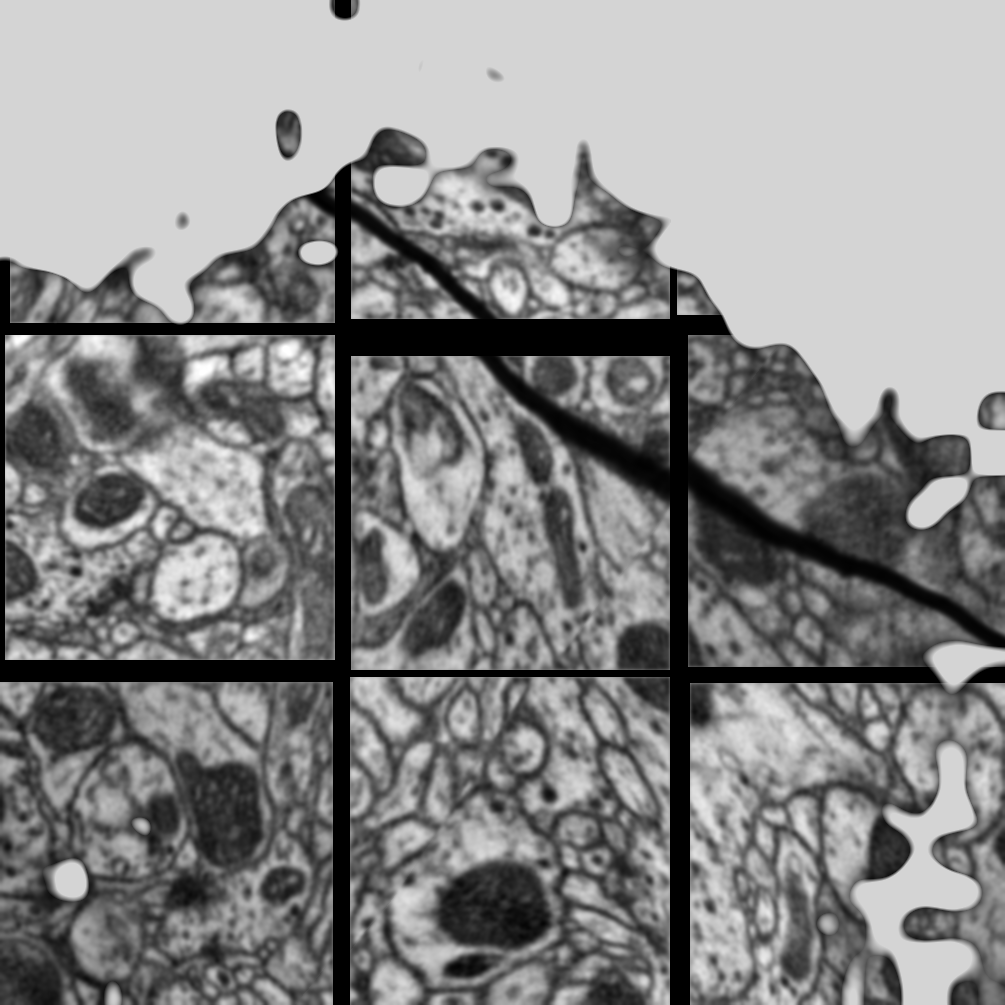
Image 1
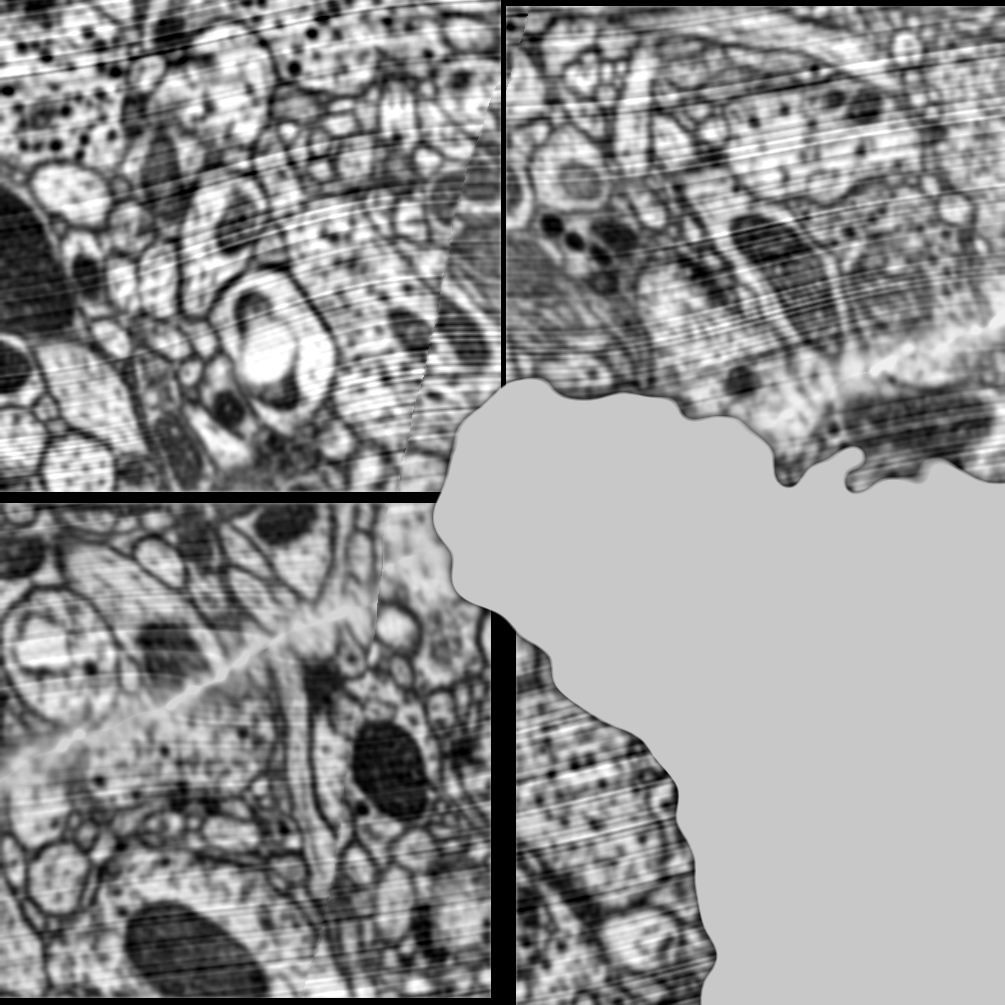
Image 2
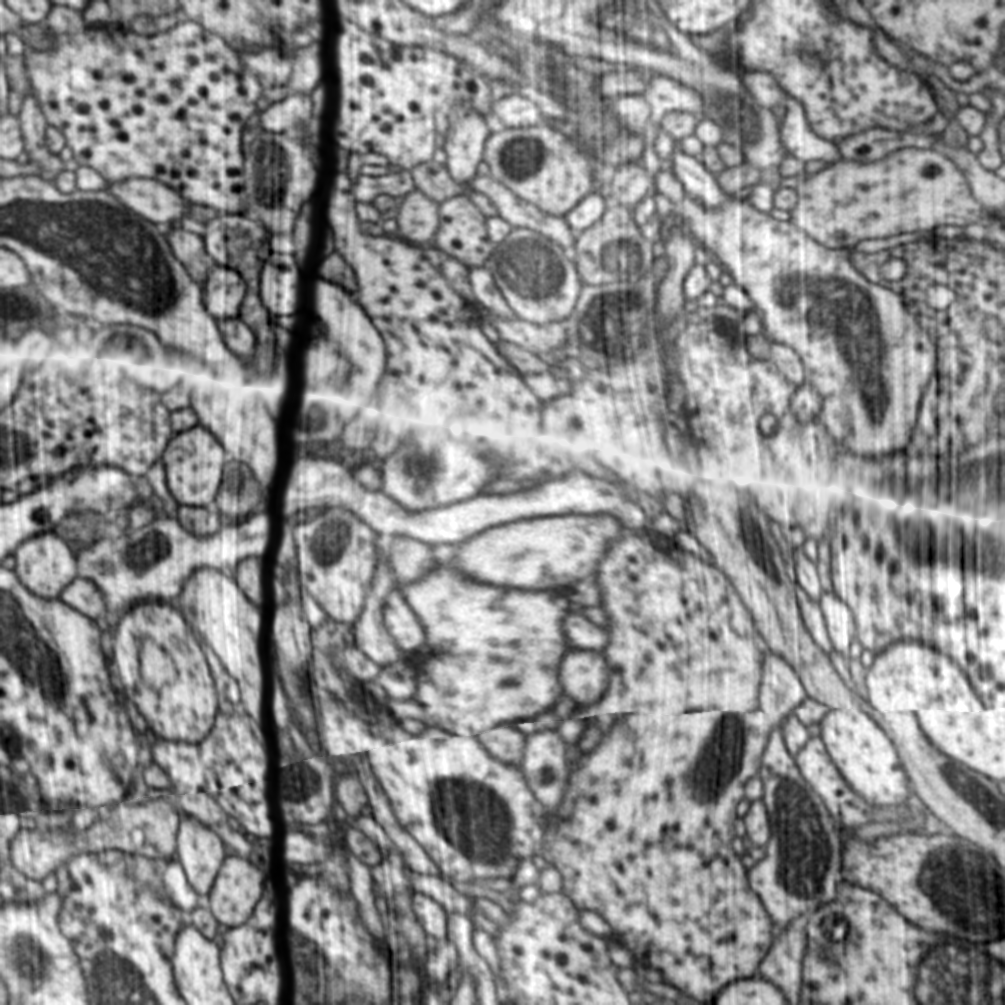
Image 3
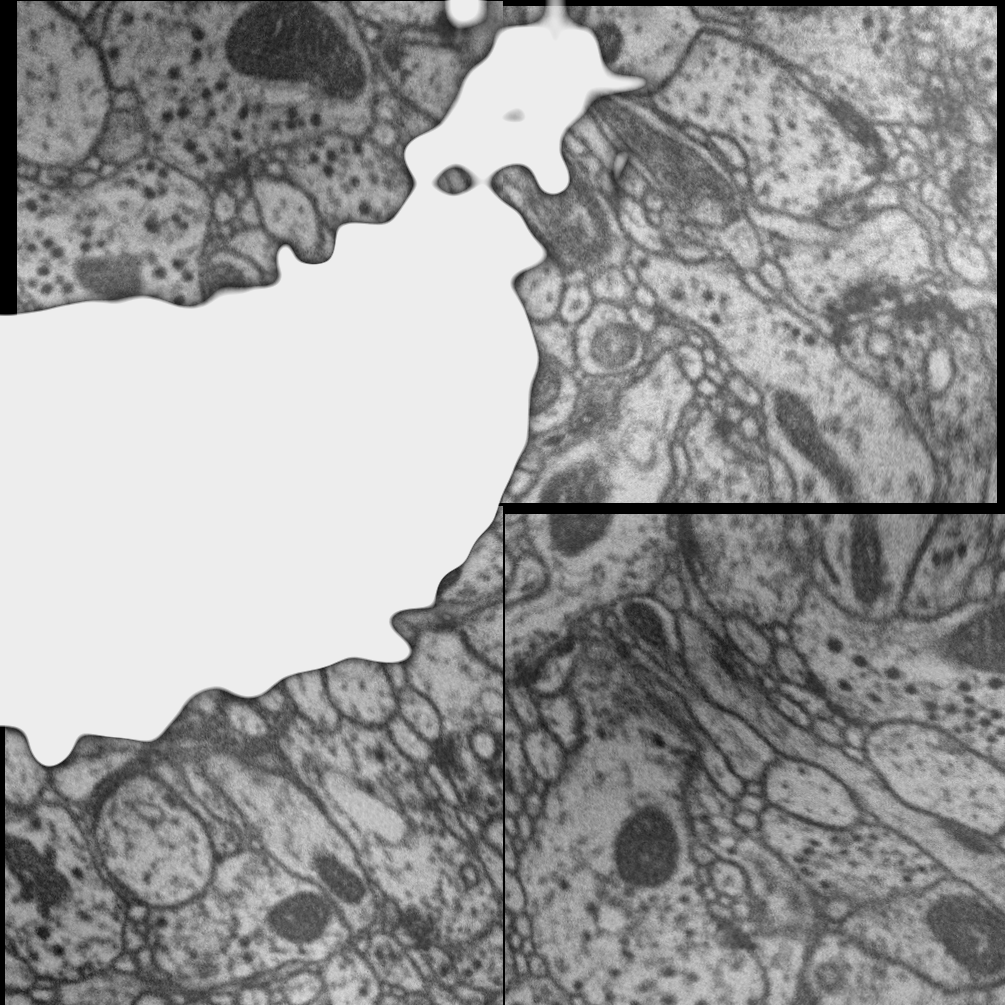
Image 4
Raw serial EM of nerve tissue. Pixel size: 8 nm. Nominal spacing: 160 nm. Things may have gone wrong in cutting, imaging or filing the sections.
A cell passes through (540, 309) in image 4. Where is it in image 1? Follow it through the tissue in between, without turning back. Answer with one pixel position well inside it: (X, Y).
(599, 257)

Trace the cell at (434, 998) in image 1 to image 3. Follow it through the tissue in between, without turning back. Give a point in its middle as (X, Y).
(432, 917)

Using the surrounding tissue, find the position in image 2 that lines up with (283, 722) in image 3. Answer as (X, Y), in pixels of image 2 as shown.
(257, 699)

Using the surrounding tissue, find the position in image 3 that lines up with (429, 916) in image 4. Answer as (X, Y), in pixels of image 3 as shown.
(416, 807)

